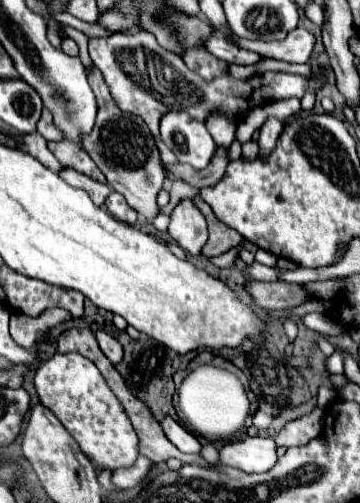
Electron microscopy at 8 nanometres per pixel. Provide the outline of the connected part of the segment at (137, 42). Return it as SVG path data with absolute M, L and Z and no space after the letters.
M138 31L138 33L114 33L112 37L104 37L104 39L90 39L90 57L94 61L94 65L102 71L110 91L114 93L114 99L118 103L118 107L122 107L124 111L142 115L142 119L148 123L150 131L156 137L156 144L160 151L160 157L163 163L175 164L178 162L176 156L172 153L172 149L168 148L160 139L159 122L162 113L170 111L162 101L158 99L178 99L178 111L188 107L188 113L194 115L194 119L202 119L214 111L214 109L222 109L228 117L240 117L244 111L262 105L266 101L280 101L280 99L288 99L288 97L302 97L308 89L320 89L322 81L306 81L300 75L290 75L290 73L276 73L276 71L268 71L244 81L232 79L228 73L206 83L204 79L200 79L194 71L190 71L182 57L166 51L164 47L160 47L154 39L154 35L146 33L146 31Z

